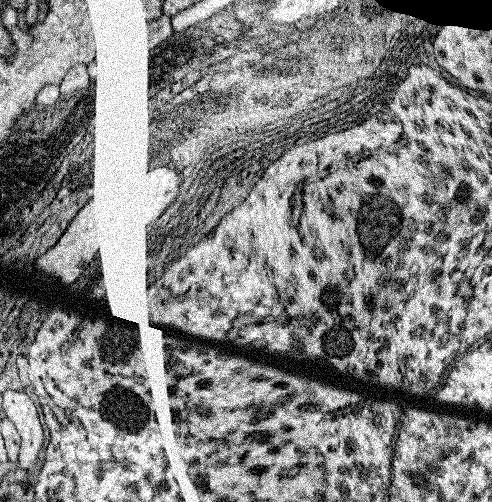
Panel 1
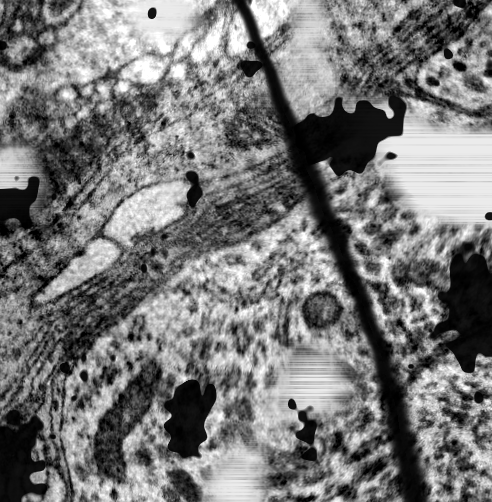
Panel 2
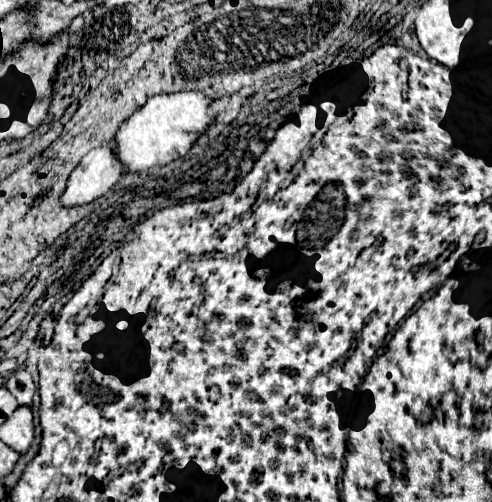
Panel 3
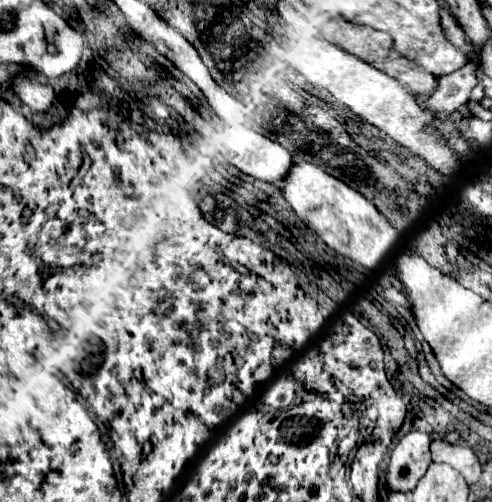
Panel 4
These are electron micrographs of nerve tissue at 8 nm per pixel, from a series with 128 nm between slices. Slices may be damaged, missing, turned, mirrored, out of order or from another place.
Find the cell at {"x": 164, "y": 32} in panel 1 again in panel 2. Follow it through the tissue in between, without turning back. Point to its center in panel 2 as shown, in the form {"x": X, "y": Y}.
{"x": 152, "y": 68}

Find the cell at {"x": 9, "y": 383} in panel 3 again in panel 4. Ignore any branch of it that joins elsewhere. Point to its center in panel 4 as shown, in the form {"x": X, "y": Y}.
{"x": 412, "y": 458}

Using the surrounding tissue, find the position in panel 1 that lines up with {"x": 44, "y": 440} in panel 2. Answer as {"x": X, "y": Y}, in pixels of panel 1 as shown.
{"x": 17, "y": 395}

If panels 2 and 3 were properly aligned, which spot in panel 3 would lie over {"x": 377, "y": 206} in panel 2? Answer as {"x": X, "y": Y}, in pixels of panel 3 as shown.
{"x": 380, "y": 137}

